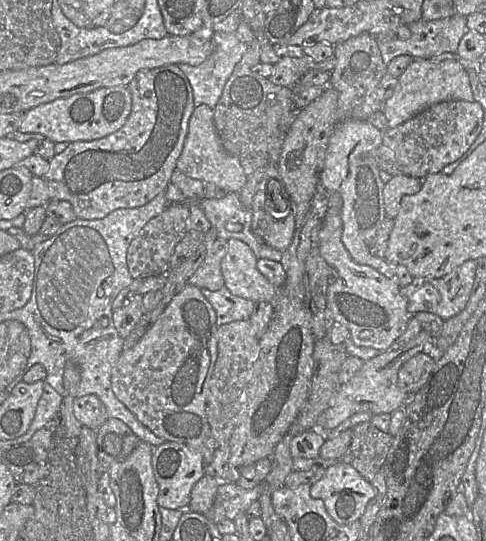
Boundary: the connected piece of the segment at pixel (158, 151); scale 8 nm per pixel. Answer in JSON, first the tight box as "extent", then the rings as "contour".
{"extent":[43,64,195,219],"contour":[[[169,64],[154,69],[141,70],[137,72],[133,79],[129,82],[127,87],[132,97],[132,109],[124,125],[117,131],[99,139],[70,142],[65,150],[63,150],[59,154],[56,154],[49,161],[48,170],[44,174],[43,178],[49,189],[49,201],[61,200],[69,202],[73,207],[77,218],[102,219],[109,213],[120,208],[134,208],[143,206],[159,193],[165,191],[167,185],[170,183],[171,175],[176,169],[176,162],[182,152],[184,142],[188,133],[189,119],[195,108],[192,88],[187,77],[180,70],[177,64]]]}

